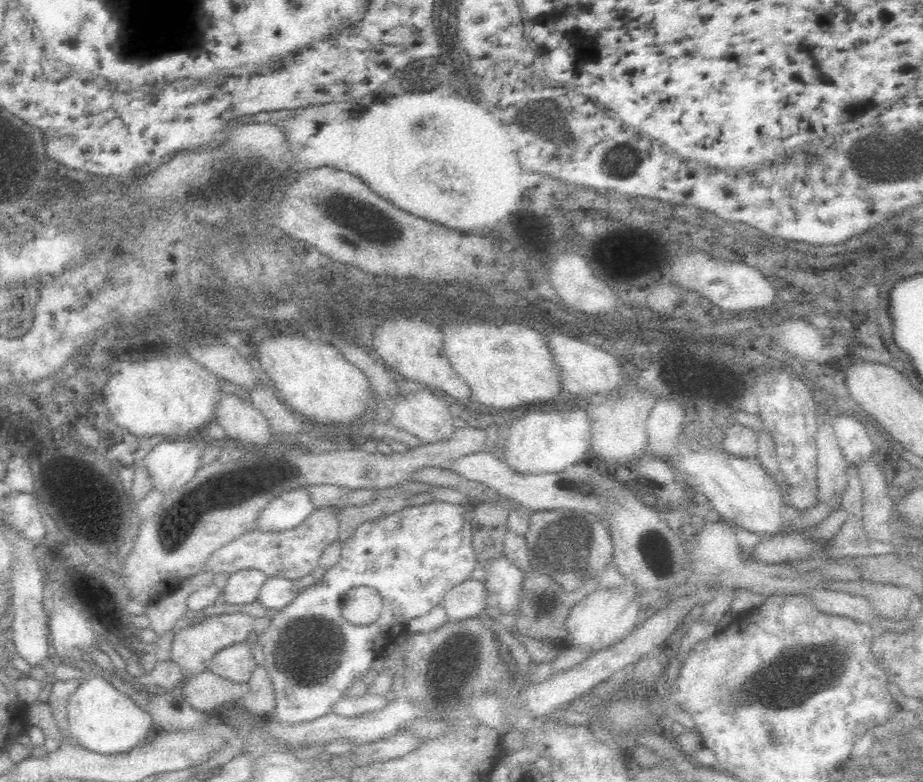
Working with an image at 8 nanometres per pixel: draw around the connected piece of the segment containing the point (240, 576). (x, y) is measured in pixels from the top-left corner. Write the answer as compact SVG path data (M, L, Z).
M258 570L236 572L230 576L222 592L222 602L224 604L250 604L258 598L258 592L265 582L266 576Z

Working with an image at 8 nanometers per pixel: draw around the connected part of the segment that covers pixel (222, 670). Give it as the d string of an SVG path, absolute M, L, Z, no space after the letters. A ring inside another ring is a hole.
M244 642L224 648L209 664L209 669L217 675L238 683L248 682L254 668L256 668L256 661L252 656L252 648L246 646Z

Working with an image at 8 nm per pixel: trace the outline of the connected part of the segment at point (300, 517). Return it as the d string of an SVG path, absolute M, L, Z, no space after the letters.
M292 488L288 492L282 492L274 500L270 500L270 504L260 512L256 520L256 528L282 532L304 522L312 510L314 510L314 504L310 500L308 490Z

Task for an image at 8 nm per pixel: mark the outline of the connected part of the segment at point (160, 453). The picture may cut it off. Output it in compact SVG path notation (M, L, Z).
M162 442L148 452L144 462L154 480L154 486L160 492L174 492L176 488L192 480L192 476L200 468L200 454L202 444L198 442Z

